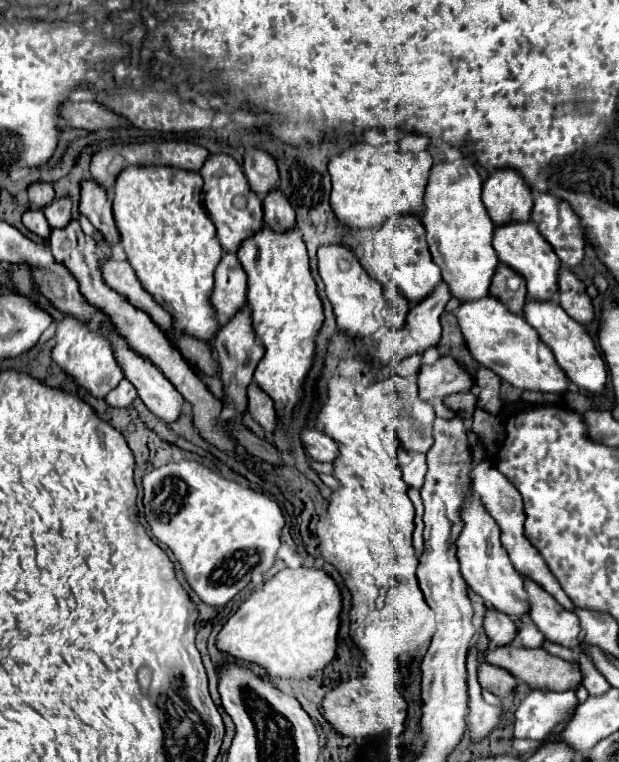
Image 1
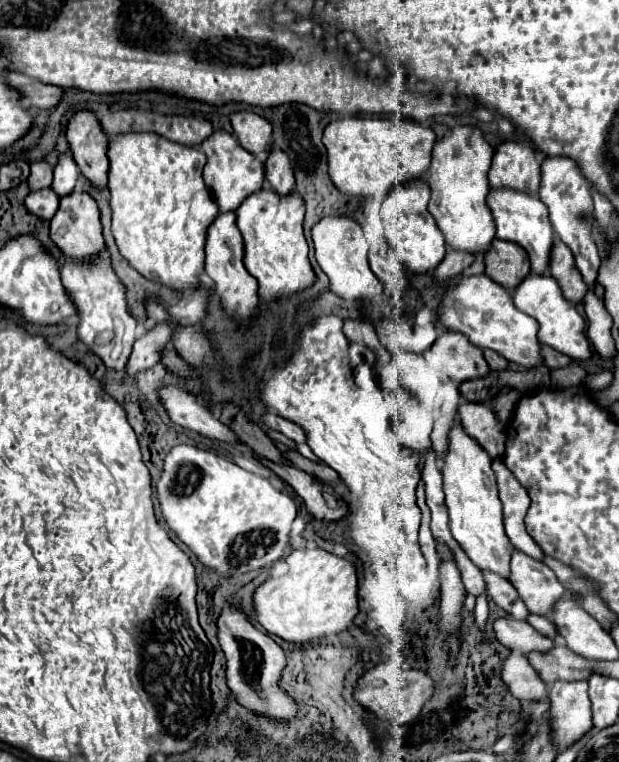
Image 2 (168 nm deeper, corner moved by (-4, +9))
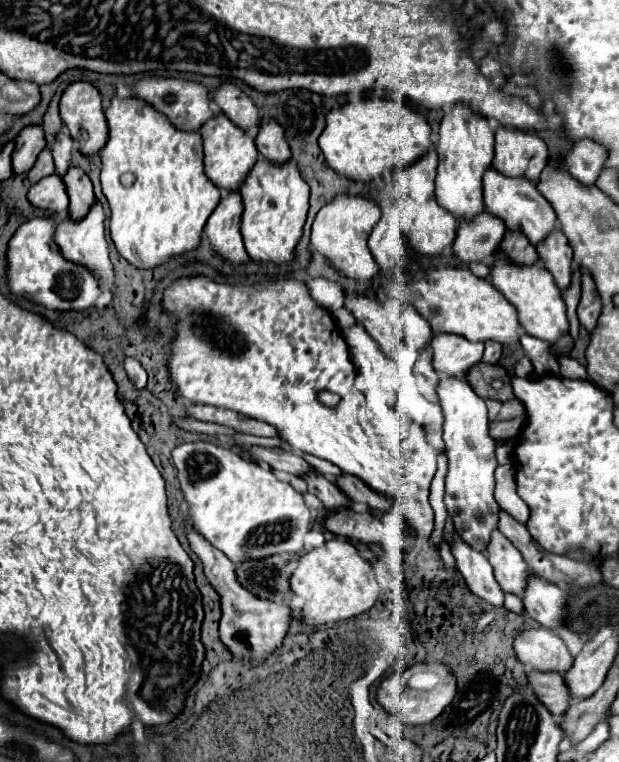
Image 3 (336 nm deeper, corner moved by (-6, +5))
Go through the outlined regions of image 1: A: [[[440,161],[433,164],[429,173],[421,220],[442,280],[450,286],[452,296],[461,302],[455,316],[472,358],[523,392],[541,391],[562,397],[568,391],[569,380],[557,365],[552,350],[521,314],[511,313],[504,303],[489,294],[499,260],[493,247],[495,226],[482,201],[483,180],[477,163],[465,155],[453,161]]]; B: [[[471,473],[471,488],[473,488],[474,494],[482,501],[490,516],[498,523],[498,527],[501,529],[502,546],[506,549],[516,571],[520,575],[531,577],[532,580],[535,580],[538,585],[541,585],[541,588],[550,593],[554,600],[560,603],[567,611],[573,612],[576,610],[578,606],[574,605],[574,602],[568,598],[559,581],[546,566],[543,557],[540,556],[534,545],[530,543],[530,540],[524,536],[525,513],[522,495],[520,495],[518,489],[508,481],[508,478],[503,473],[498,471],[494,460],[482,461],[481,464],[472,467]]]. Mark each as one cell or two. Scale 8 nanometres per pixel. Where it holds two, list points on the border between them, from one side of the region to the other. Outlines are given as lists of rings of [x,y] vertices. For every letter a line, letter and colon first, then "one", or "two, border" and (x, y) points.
A: two, border (489, 294), (475, 298), (461, 302)
B: one

